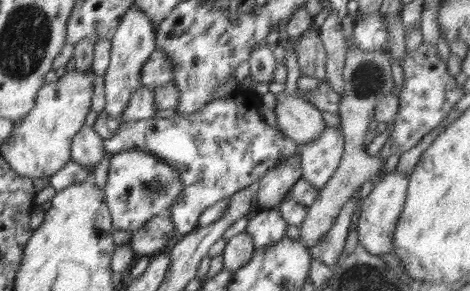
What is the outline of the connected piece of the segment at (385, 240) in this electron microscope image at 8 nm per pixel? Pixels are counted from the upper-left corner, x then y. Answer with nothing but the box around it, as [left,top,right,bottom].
[357,171,408,254]

